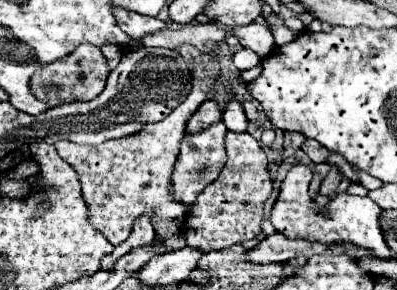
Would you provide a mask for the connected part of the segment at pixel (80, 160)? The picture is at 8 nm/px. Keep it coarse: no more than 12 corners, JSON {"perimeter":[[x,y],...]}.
{"perimeter":[[195,64],[165,120],[99,146],[67,140],[87,218],[113,246],[133,222],[179,218],[169,196],[189,116],[219,78]]}

